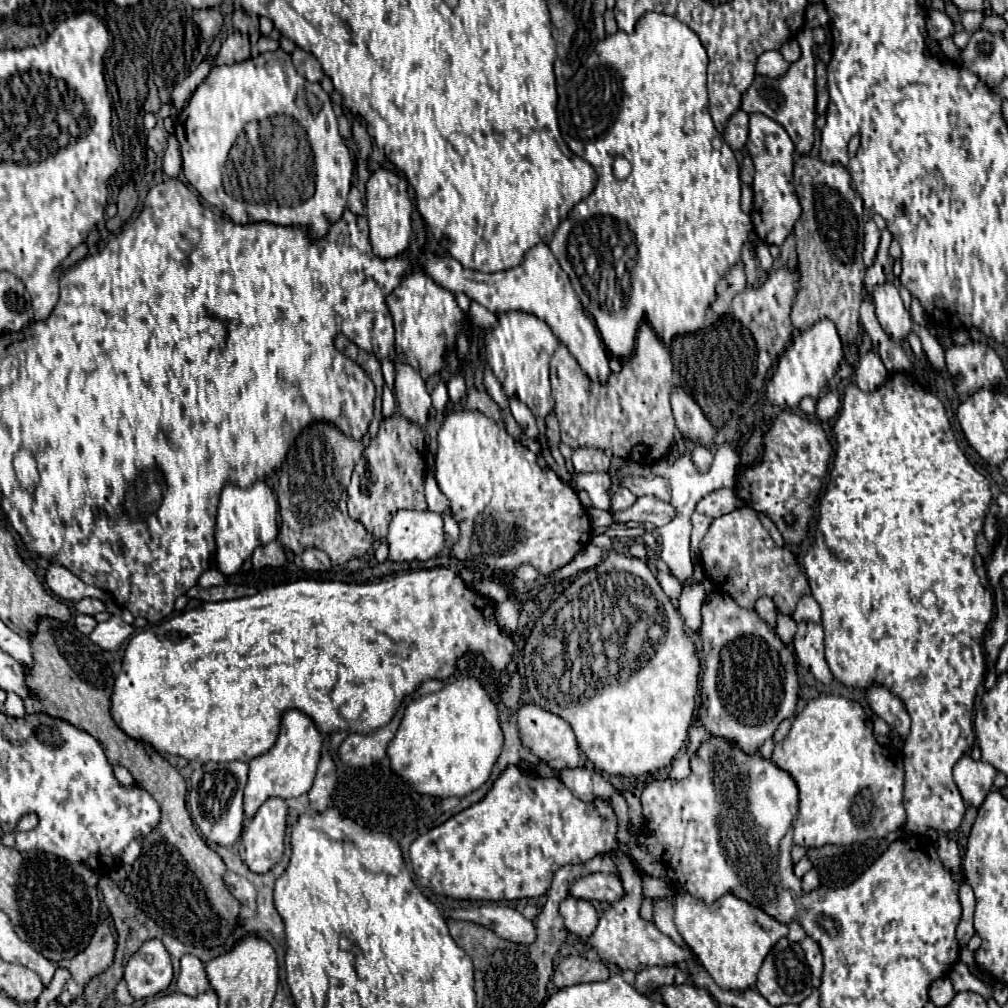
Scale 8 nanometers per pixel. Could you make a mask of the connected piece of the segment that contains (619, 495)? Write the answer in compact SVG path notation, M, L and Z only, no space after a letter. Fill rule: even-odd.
M619 488L613 496L613 510L625 510L635 502L635 494L631 494L627 488Z

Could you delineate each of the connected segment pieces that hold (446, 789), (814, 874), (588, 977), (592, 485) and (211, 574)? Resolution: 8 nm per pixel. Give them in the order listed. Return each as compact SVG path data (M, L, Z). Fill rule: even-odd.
M457 678L441 692L413 698L403 712L401 724L389 742L391 768L419 794L435 798L465 796L481 788L491 774L503 746L497 706L479 680Z
M813 866L805 876L803 876L803 888L809 892L809 890L815 890L819 886L819 868Z
M567 956L559 962L553 974L557 988L575 986L581 982L599 982L609 978L609 968L601 960L587 960L581 956Z
M575 474L573 486L577 490L585 490L589 494L591 508L599 510L609 510L609 486L611 486L611 476L609 474Z
M207 570L201 574L199 578L199 586L203 588L211 588L211 586L221 586L225 584L225 576L219 570Z

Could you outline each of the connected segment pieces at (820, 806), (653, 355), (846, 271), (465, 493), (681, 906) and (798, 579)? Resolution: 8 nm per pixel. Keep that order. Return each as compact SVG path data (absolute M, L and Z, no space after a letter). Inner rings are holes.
M821 694L813 698L801 714L795 716L793 726L783 742L773 752L773 762L787 770L799 786L799 818L795 822L795 844L805 848L821 848L825 844L851 844L869 838L885 838L889 832L905 824L903 818L903 758L881 746L875 740L873 720L859 702L835 694Z
M641 326L639 340L631 360L621 362L621 372L611 372L607 382L591 380L577 360L569 354L565 344L559 344L551 358L551 388L555 398L555 416L561 424L561 442L575 448L599 448L607 456L619 458L641 458L641 446L647 446L651 462L667 456L675 440L675 420L671 414L669 396L673 384L671 356L661 340ZM637 448L639 454L633 450Z
M801 156L795 162L793 184L799 196L799 204L803 208L801 218L795 224L801 286L797 292L797 302L791 312L793 326L803 332L809 326L813 326L813 322L827 316L837 324L841 340L851 342L859 334L859 306L863 300L863 274L865 274L865 264L861 256L863 254L863 200L855 192L849 172L839 162L827 164L821 158L813 158L813 156Z
M469 410L453 412L445 418L437 442L435 478L441 492L451 502L453 518L461 526L461 538L453 544L457 560L491 566L495 572L511 572L513 568L529 562L539 574L549 576L569 564L575 554L587 546L587 540L591 538L591 524L575 490L561 482L551 468L543 468L537 454L511 438L505 428L497 426L491 418Z
M679 892L675 896L675 926L691 950L699 956L699 962L723 990L745 992L755 988L757 972L769 954L769 950L789 932L787 924L781 924L767 916L761 908L727 894L715 904L705 906L701 900Z
M745 506L715 518L703 538L701 558L703 572L711 582L715 582L715 588L723 594L729 594L739 606L747 610L755 610L755 602L761 596L769 596L781 614L793 616L799 598L809 594L809 582L797 566L793 554L789 548L779 548L773 542L753 508Z

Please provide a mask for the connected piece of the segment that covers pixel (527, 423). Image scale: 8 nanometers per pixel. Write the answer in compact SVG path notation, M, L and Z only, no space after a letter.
M511 398L509 404L511 404L513 418L521 424L523 432L525 432L529 438L537 438L539 430L533 430L533 412L531 412L523 402L519 402L517 398Z

